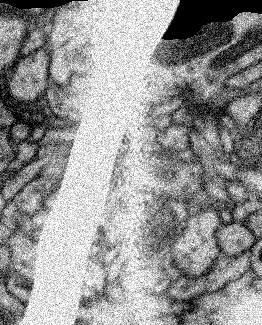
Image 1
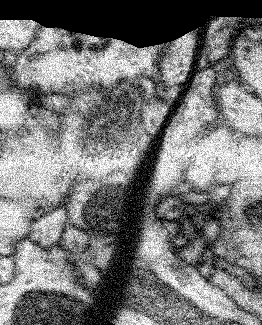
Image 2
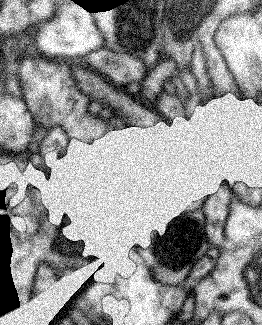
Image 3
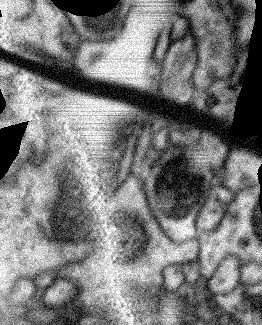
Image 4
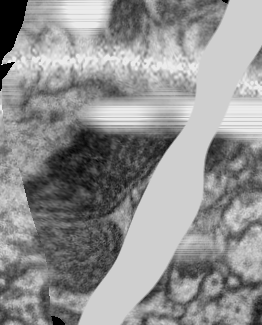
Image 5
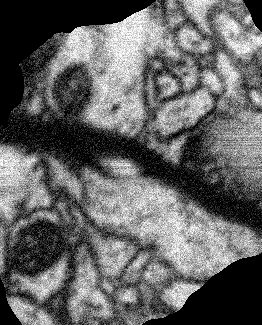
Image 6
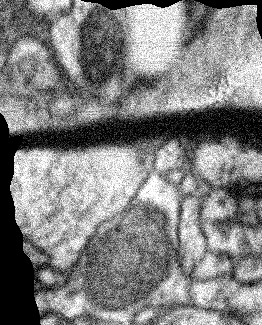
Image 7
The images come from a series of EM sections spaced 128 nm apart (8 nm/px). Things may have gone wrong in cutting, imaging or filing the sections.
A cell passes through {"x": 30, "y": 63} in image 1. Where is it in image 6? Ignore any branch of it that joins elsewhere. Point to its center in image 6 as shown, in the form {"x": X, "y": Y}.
{"x": 40, "y": 260}

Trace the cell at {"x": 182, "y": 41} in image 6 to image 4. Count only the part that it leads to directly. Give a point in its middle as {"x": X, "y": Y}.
{"x": 227, "y": 277}

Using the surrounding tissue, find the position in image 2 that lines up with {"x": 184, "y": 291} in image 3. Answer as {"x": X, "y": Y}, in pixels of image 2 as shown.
{"x": 50, "y": 227}

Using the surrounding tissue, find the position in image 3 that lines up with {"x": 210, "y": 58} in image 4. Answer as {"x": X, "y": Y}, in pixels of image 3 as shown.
{"x": 238, "y": 67}

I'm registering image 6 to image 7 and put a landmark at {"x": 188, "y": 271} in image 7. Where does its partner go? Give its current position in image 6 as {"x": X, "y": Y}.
{"x": 220, "y": 100}

